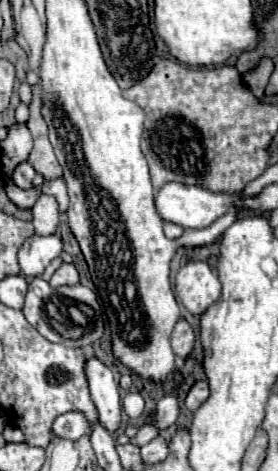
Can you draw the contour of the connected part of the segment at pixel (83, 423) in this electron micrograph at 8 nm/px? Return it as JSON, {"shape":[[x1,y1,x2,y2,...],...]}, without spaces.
{"shape":[[70,411,70,413,60,415,54,421,52,431,54,431,54,435,60,435,62,439,78,439,78,437,90,433,90,421,86,421,86,417,82,417,82,413]]}

